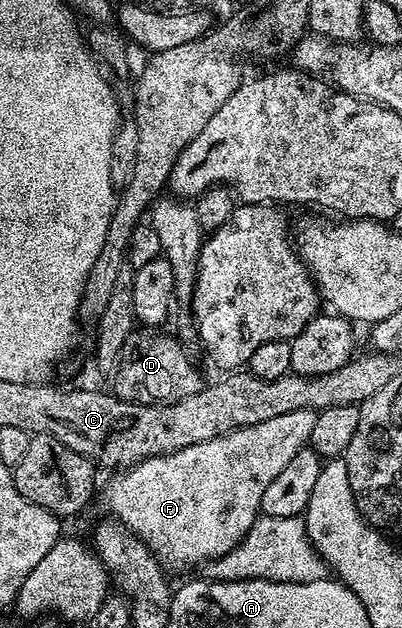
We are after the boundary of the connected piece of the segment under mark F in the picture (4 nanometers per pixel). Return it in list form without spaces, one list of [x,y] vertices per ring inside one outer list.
[[[313,410],[283,413],[260,425],[239,427],[227,435],[188,445],[179,451],[148,455],[119,470],[106,483],[102,499],[113,518],[146,543],[147,549],[163,568],[182,567],[185,563],[201,565],[228,553],[241,541],[260,517],[264,489],[310,442],[315,412]]]

